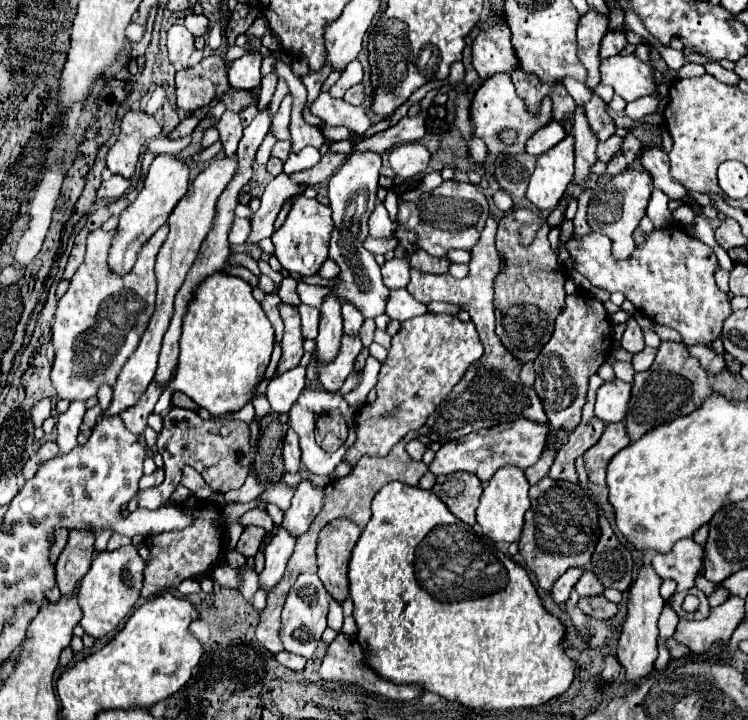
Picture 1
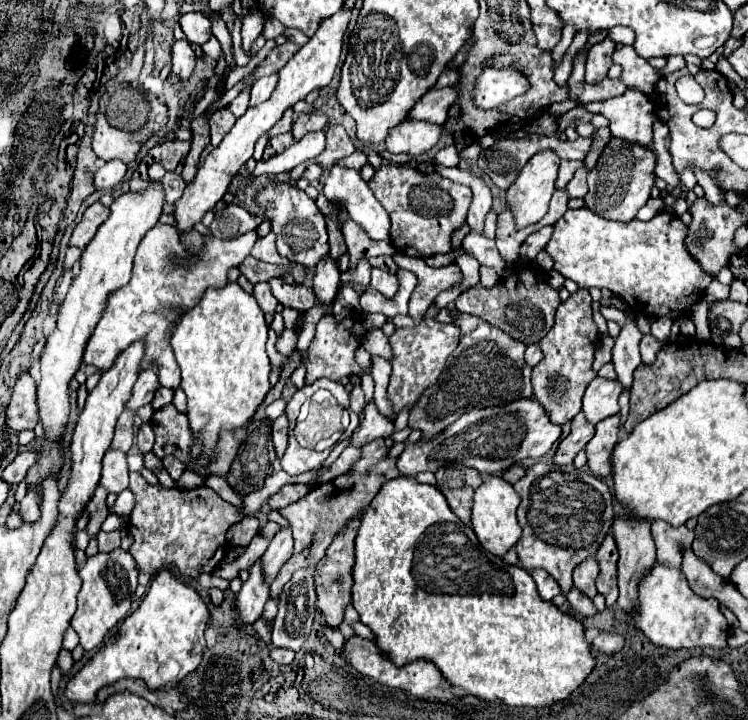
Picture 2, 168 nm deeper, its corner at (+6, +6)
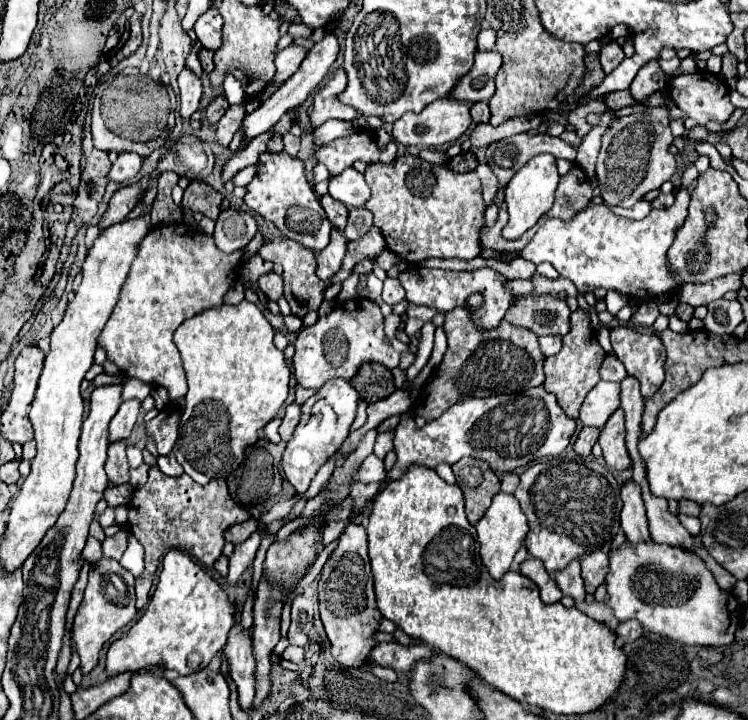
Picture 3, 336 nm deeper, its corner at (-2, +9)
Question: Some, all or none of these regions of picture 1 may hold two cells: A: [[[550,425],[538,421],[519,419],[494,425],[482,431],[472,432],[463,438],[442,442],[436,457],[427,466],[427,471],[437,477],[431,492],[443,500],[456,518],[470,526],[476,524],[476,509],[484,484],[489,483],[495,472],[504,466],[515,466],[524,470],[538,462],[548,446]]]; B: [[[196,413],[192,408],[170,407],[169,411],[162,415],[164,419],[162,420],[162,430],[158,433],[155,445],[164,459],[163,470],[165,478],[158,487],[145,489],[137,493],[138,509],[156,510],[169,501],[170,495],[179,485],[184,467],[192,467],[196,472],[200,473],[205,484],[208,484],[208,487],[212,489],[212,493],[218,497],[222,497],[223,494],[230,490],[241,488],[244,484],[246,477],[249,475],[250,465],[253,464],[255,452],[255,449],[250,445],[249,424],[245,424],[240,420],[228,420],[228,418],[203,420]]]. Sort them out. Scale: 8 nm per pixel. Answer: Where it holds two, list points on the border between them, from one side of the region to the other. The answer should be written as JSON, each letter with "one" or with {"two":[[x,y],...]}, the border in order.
{"A":{"two":[[436,476],[458,470],[470,471],[483,484]]},"B":"one"}

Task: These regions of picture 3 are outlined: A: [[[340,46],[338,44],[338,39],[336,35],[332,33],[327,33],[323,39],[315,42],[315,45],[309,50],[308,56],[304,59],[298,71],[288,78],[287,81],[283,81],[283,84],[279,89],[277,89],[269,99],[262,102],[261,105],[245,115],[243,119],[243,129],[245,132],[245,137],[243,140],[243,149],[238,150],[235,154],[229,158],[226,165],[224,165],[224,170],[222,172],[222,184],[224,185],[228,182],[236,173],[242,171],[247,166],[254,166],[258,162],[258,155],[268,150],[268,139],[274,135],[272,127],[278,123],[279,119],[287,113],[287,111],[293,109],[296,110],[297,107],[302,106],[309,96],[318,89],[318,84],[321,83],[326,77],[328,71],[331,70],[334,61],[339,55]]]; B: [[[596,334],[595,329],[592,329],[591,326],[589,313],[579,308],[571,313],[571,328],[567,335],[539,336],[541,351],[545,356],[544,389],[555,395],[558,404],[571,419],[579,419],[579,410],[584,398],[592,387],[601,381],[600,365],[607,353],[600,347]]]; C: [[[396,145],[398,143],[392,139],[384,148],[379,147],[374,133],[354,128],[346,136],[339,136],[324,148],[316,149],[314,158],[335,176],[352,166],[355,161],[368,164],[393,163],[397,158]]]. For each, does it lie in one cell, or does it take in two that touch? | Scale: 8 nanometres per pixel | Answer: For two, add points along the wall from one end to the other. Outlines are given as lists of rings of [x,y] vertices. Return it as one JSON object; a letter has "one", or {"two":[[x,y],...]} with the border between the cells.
{"A":{"two":[[271,130],[269,129],[258,134],[243,146]]},"B":{"two":[[562,336],[561,349],[545,357]]},"C":"one"}

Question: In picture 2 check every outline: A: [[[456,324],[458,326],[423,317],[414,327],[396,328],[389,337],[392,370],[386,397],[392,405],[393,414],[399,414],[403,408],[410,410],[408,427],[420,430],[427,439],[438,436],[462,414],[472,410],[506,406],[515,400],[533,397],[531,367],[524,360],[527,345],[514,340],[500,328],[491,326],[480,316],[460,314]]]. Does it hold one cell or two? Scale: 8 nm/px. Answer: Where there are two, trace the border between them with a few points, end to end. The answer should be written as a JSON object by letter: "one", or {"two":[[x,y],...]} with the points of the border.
{"A":{"two":[[458,326],[458,344],[447,358],[438,380],[419,396],[410,411]]}}

